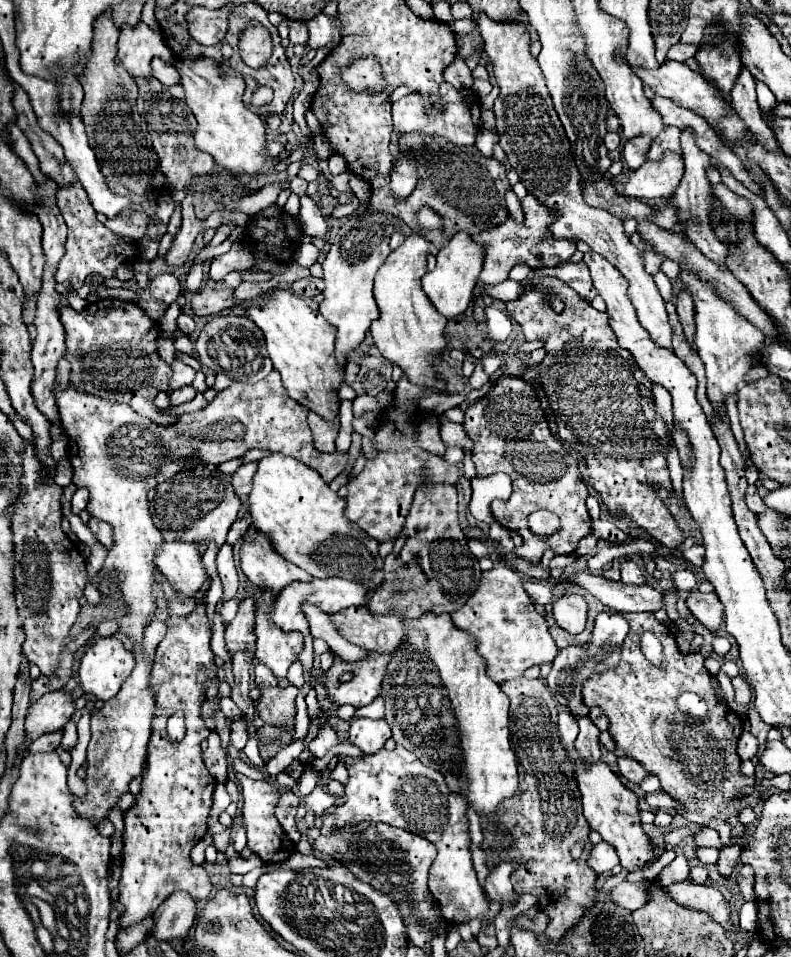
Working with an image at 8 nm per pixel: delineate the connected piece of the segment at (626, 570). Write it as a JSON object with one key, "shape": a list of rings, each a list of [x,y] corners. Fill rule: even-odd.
{"shape":[[[627,559],[627,561],[621,565],[621,583],[625,583],[625,585],[635,585],[635,587],[647,585],[643,571],[639,569],[639,565],[637,565],[633,559]]]}

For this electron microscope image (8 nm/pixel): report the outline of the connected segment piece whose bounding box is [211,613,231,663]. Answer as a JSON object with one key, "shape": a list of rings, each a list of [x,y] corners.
{"shape":[[[217,613],[215,615],[215,627],[213,627],[213,637],[211,637],[211,651],[221,657],[221,659],[228,663],[231,661],[231,656],[227,653],[225,649],[225,641],[223,641],[223,629],[225,629],[225,623],[221,619],[221,615]]]}

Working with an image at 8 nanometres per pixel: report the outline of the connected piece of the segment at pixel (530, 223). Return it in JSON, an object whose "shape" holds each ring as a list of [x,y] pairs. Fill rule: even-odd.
{"shape":[[[527,195],[521,203],[523,213],[525,213],[525,221],[523,225],[517,225],[511,217],[499,225],[497,229],[479,233],[473,237],[473,241],[477,245],[483,247],[483,271],[479,275],[481,283],[501,283],[507,279],[509,271],[513,265],[517,263],[525,263],[533,269],[545,265],[545,267],[557,267],[563,261],[569,261],[571,255],[577,251],[575,241],[553,241],[553,239],[545,239],[543,233],[549,227],[549,221],[553,221],[553,217],[557,217],[557,213],[549,213],[549,209],[541,207],[533,195]]]}

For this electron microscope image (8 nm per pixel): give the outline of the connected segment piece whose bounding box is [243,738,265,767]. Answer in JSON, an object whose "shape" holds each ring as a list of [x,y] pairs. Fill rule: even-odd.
{"shape":[[[251,738],[246,743],[243,751],[252,762],[253,765],[257,767],[262,767],[265,765],[265,762],[261,759],[259,755],[259,746],[255,738]]]}

